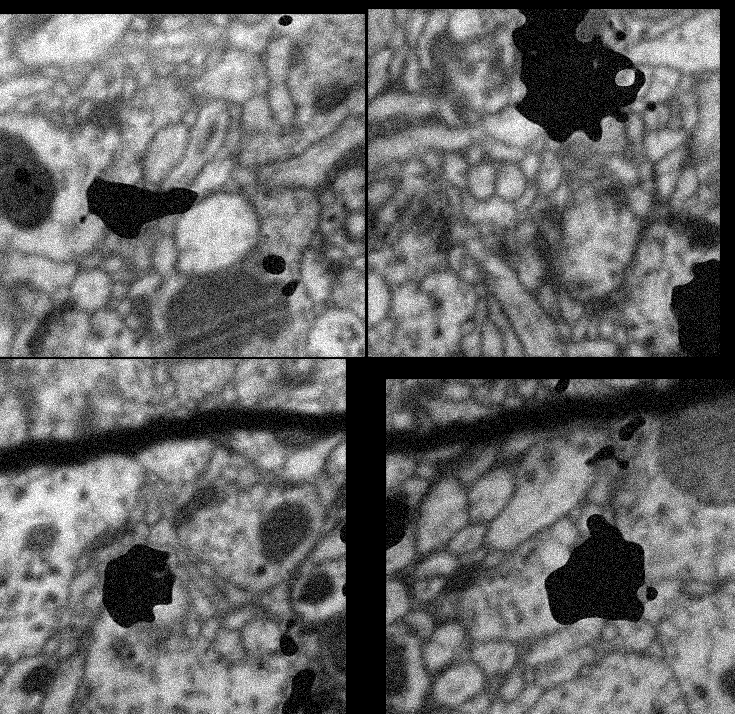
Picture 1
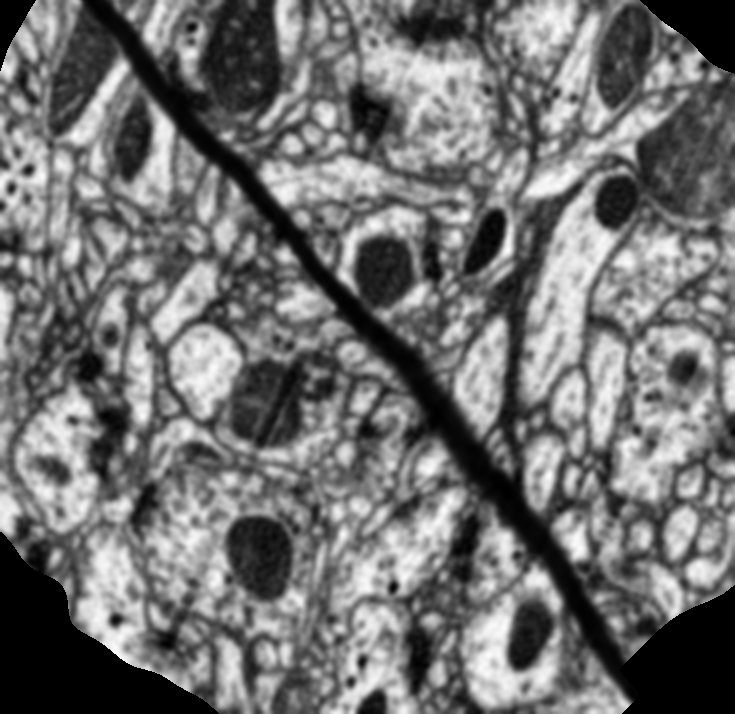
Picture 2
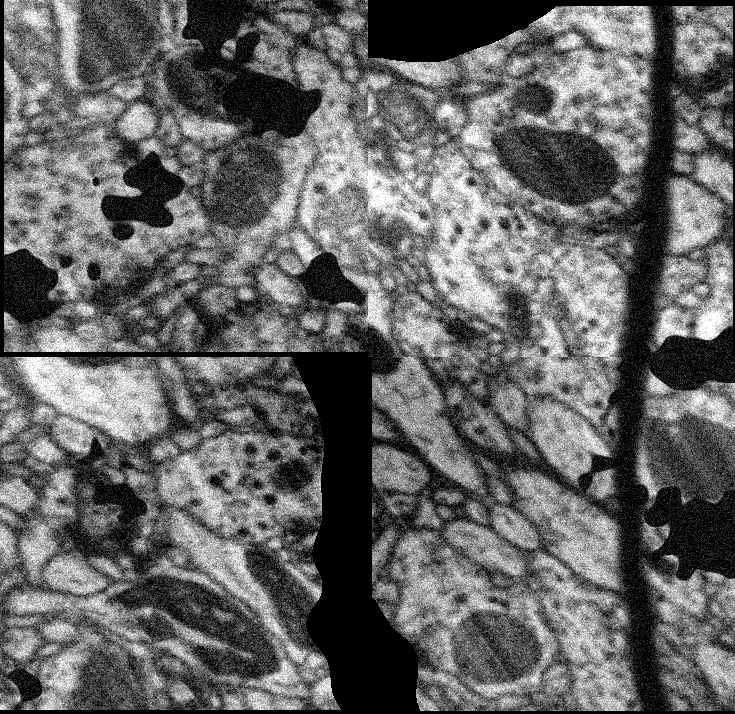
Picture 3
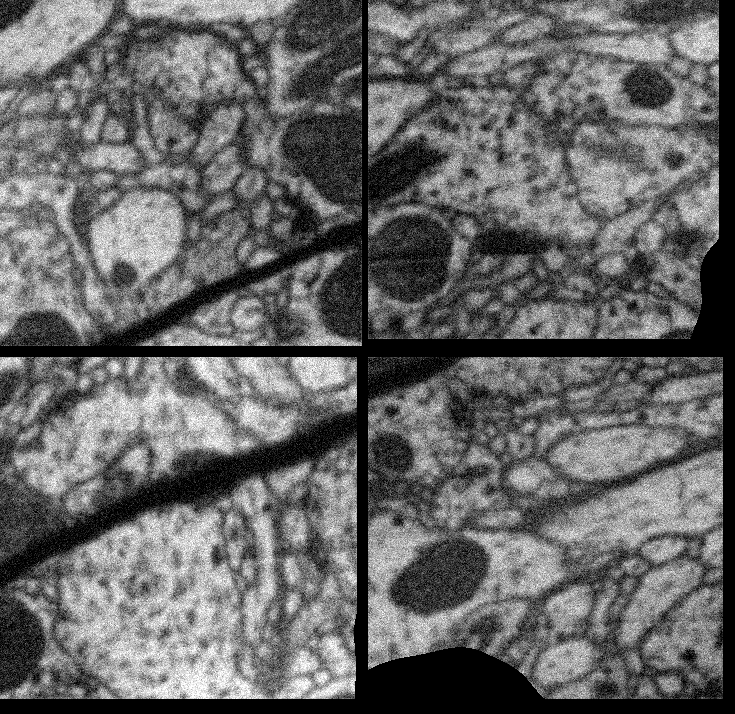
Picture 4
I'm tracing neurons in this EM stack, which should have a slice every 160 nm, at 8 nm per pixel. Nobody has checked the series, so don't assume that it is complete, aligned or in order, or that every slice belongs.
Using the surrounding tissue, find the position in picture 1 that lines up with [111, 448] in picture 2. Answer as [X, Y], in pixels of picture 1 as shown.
[82, 234]

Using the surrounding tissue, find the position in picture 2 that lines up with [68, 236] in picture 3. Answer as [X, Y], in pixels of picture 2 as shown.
[449, 103]

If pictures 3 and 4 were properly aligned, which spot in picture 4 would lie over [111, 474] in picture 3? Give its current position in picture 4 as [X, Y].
[158, 30]

